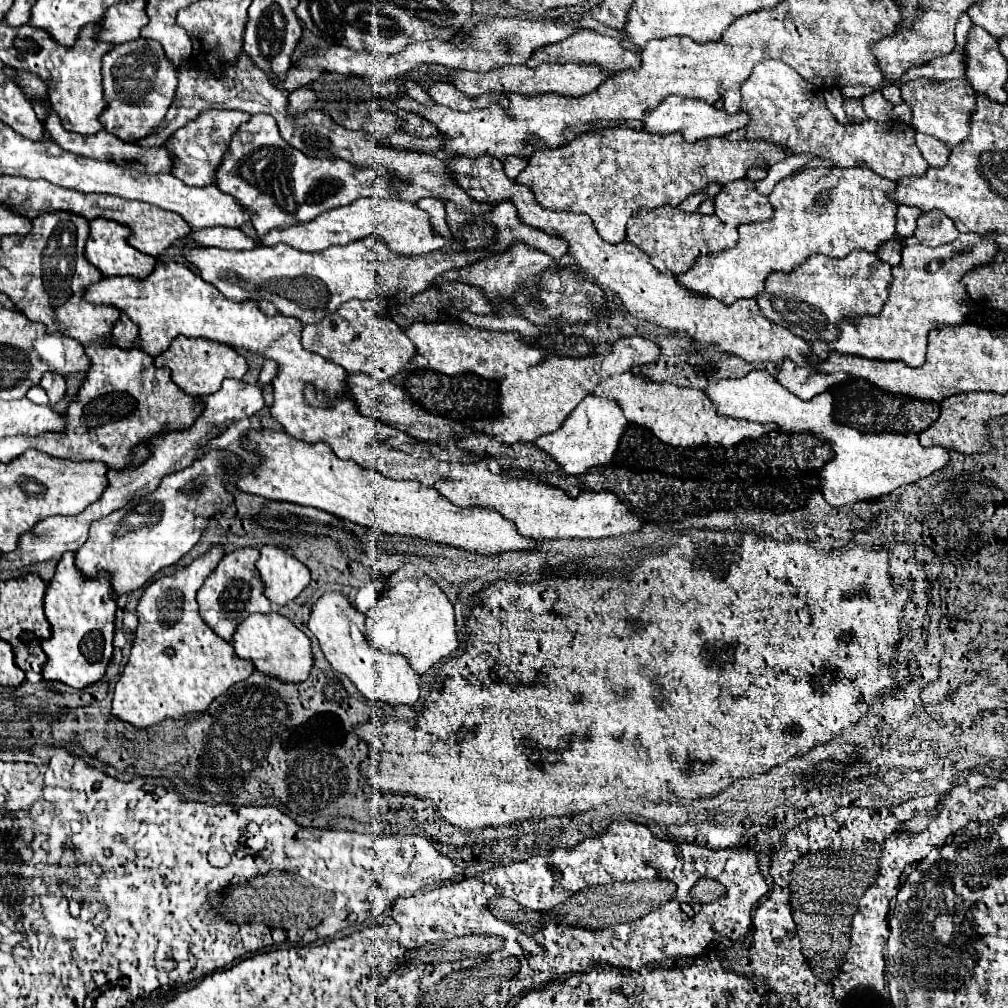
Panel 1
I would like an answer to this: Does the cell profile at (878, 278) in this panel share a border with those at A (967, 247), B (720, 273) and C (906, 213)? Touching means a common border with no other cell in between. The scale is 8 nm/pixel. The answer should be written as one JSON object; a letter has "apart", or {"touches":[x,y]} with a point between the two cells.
{"A":{"touches":[861,316]},"B":{"touches":[808,259]},"C":"apart"}

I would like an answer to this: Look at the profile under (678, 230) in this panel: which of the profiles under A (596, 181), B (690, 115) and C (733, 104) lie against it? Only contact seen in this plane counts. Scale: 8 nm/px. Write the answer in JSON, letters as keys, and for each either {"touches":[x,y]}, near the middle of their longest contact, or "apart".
{"A":{"touches":[645,208]},"B":"apart","C":"apart"}

